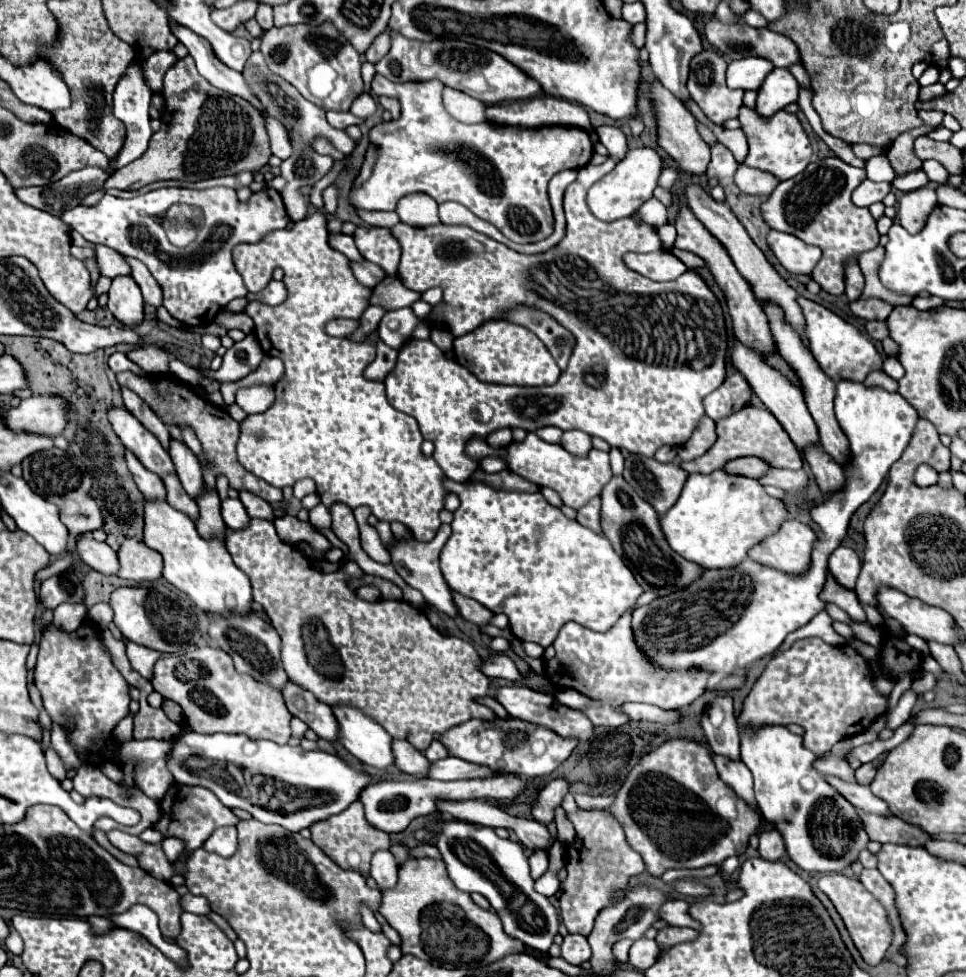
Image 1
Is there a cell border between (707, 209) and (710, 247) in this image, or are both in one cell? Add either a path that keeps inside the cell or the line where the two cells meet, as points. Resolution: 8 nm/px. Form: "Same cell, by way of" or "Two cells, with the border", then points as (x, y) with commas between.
Two cells, with the border (684, 194), (687, 205), (695, 214), (695, 217), (721, 242), (721, 245), (727, 250), (731, 261), (739, 270), (739, 273), (750, 285)

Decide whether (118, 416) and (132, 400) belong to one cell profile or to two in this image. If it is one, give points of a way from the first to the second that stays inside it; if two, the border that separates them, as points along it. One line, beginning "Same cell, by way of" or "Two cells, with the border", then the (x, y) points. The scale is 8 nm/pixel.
Two cells, with the border (121, 402), (149, 431), (153, 432), (153, 435), (157, 436), (157, 439), (161, 442), (161, 445), (163, 445), (163, 447), (166, 450), (168, 450)

